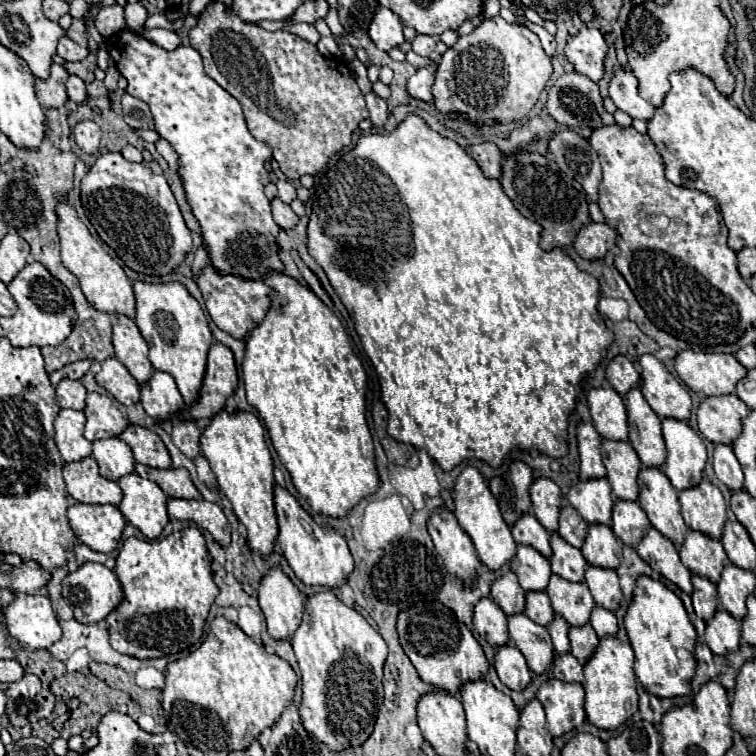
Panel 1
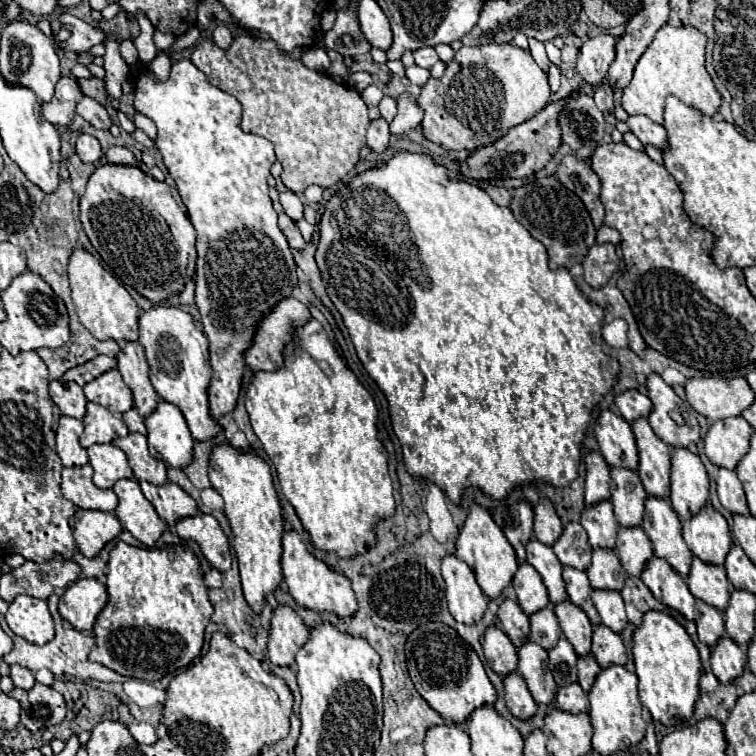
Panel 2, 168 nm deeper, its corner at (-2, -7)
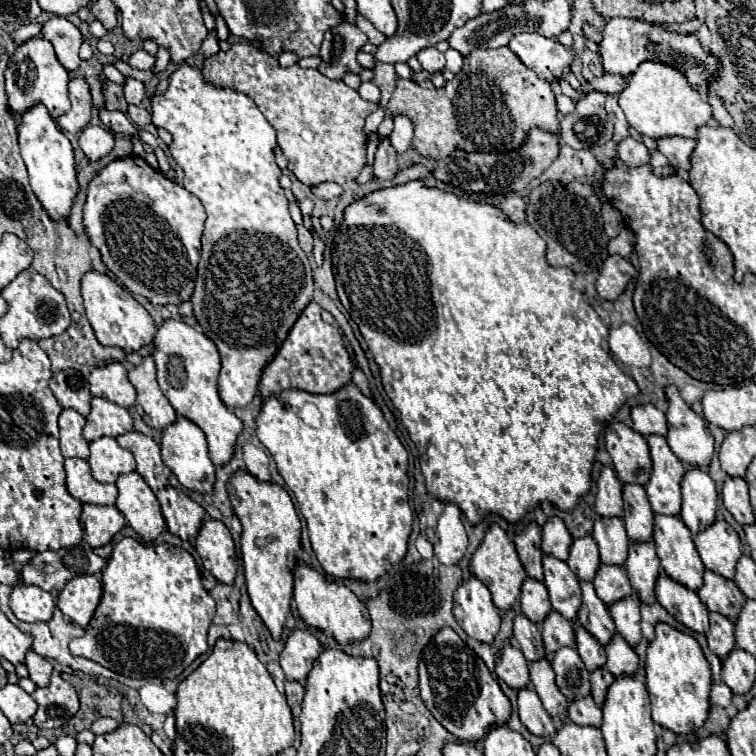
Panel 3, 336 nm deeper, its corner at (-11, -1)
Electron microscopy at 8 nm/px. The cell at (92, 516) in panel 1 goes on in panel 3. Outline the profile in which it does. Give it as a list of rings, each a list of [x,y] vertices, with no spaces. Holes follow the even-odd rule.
[[[83,505],[81,513],[83,537],[91,547],[107,545],[115,533],[125,525],[125,517],[117,507],[109,505]]]

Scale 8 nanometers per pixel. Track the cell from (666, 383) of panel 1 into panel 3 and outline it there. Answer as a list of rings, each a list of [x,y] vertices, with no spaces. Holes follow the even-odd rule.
[[[675,385],[665,387],[665,395],[669,401],[667,409],[667,443],[671,451],[685,465],[709,465],[709,459],[715,451],[713,435],[701,415],[697,415],[681,397]]]

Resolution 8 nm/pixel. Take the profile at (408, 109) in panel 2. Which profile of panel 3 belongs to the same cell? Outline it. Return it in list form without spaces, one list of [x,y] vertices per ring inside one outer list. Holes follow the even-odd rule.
[[[403,115],[395,117],[395,129],[389,135],[389,139],[391,139],[391,145],[395,147],[397,153],[403,153],[403,151],[407,151],[411,147],[413,127],[415,125],[411,125],[411,117],[403,117]]]

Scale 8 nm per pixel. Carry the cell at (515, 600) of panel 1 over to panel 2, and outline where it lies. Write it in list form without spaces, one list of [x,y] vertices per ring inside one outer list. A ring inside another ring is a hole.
[[[506,599],[500,605],[498,621],[502,623],[502,631],[508,635],[508,639],[514,643],[514,647],[522,647],[524,641],[530,637],[530,621],[526,615],[522,615],[522,609],[516,601]]]

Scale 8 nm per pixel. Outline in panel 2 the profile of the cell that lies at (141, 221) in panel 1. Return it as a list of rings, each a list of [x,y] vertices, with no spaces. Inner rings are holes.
[[[110,163],[96,167],[96,171],[88,179],[84,197],[80,199],[80,221],[92,247],[100,253],[114,275],[152,303],[162,303],[168,301],[172,295],[178,295],[184,289],[186,281],[190,281],[194,275],[196,231],[188,215],[178,207],[166,183],[148,177],[138,167]]]

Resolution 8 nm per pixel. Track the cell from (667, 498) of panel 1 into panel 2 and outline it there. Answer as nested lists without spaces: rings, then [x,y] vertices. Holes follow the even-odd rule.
[[[646,499],[644,523],[640,525],[650,537],[654,555],[668,561],[676,573],[688,577],[692,553],[682,539],[682,523],[668,501]]]

